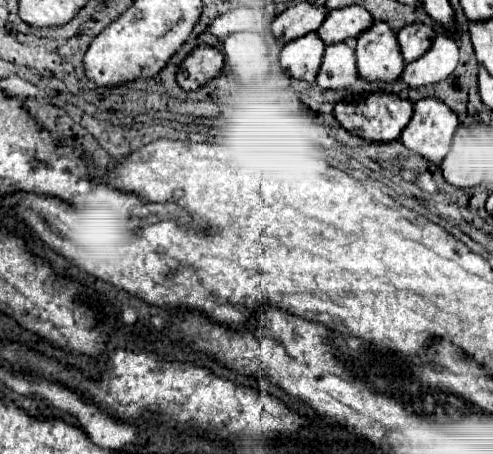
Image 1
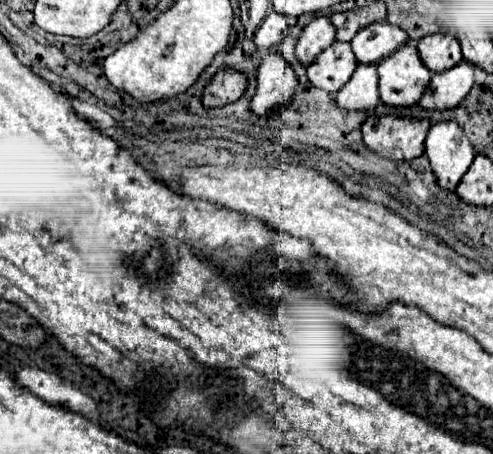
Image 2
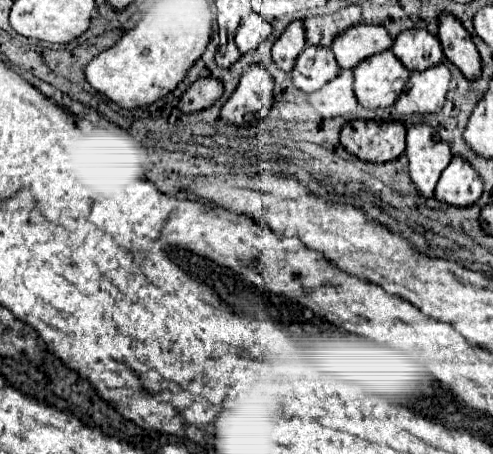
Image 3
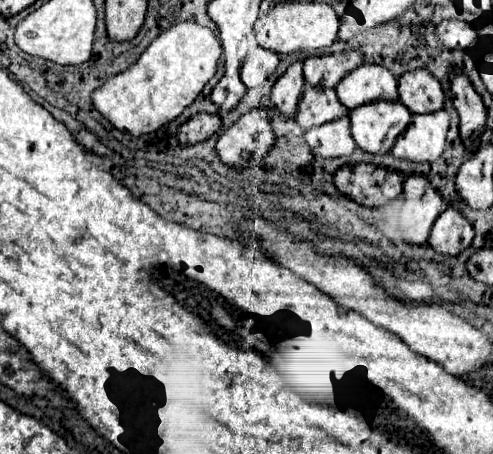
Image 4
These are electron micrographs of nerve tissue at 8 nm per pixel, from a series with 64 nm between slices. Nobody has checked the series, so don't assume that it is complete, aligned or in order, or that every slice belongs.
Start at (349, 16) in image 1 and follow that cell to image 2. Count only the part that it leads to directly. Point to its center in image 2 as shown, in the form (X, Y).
(372, 42)

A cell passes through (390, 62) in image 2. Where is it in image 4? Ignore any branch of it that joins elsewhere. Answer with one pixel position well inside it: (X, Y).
(375, 126)

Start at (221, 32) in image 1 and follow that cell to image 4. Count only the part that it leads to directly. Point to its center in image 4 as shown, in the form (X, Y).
(260, 64)

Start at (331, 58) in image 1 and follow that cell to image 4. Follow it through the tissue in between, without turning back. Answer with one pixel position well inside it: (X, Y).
(333, 141)

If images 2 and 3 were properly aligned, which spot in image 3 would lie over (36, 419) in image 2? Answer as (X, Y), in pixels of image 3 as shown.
(21, 422)

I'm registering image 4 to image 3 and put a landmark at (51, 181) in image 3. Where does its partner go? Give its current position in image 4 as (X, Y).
(46, 199)

